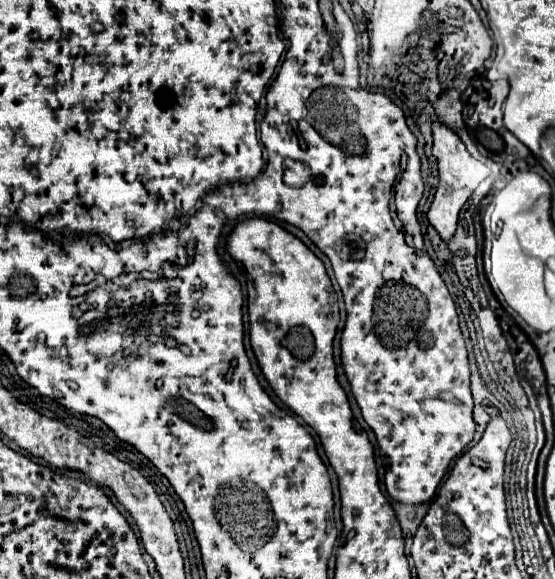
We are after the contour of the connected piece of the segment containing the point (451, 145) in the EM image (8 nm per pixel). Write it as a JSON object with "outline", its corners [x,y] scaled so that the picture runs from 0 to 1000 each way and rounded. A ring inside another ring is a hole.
{"outline":[[[782,209],[778,230],[782,230],[778,268],[789,278],[789,323],[786,323],[786,337],[782,337],[782,347],[778,347],[775,364],[771,364],[771,378],[775,378],[775,389],[793,402],[793,409],[800,416],[807,416],[822,399],[829,361],[847,344],[850,330],[865,320],[865,313],[872,313],[883,302],[883,292],[840,261],[836,247],[829,244],[829,237],[811,219]]]}

